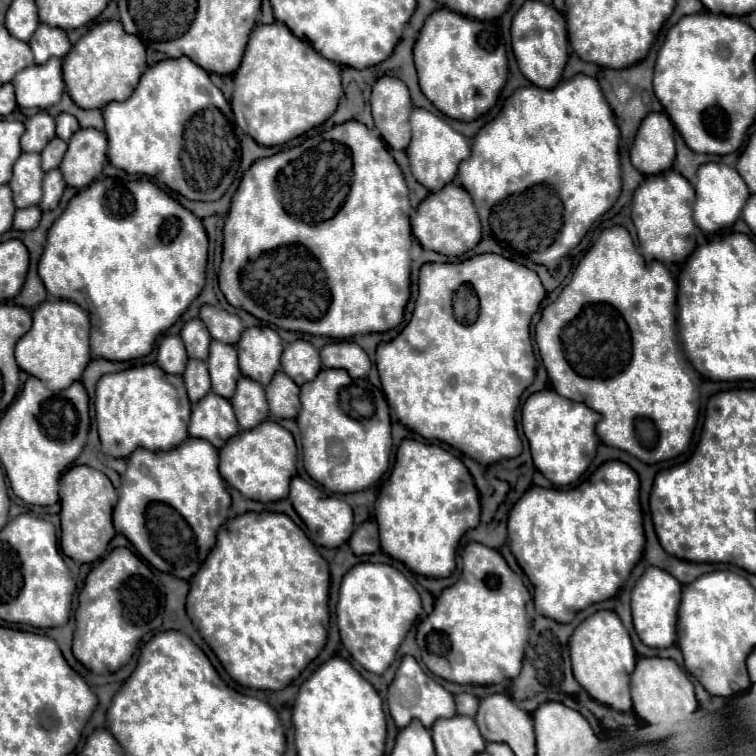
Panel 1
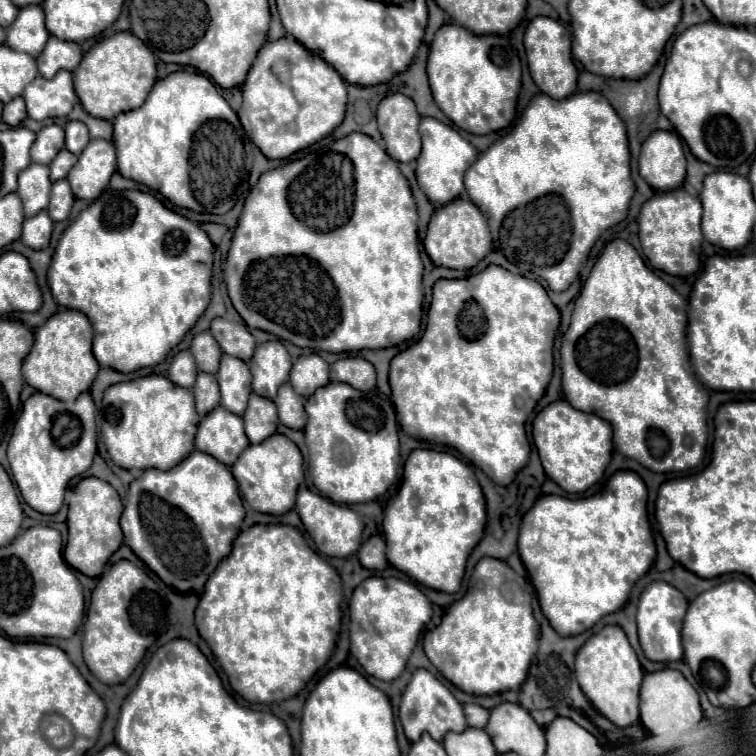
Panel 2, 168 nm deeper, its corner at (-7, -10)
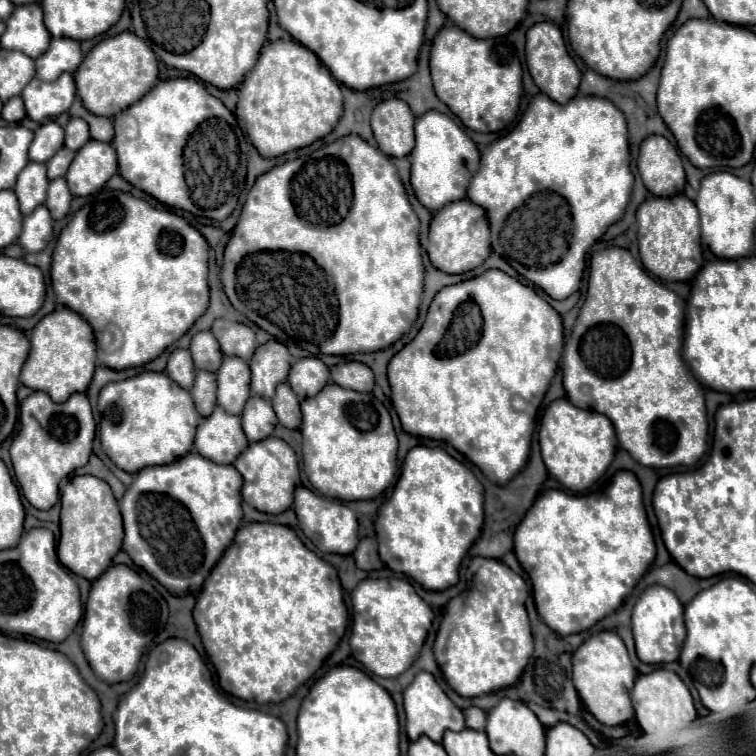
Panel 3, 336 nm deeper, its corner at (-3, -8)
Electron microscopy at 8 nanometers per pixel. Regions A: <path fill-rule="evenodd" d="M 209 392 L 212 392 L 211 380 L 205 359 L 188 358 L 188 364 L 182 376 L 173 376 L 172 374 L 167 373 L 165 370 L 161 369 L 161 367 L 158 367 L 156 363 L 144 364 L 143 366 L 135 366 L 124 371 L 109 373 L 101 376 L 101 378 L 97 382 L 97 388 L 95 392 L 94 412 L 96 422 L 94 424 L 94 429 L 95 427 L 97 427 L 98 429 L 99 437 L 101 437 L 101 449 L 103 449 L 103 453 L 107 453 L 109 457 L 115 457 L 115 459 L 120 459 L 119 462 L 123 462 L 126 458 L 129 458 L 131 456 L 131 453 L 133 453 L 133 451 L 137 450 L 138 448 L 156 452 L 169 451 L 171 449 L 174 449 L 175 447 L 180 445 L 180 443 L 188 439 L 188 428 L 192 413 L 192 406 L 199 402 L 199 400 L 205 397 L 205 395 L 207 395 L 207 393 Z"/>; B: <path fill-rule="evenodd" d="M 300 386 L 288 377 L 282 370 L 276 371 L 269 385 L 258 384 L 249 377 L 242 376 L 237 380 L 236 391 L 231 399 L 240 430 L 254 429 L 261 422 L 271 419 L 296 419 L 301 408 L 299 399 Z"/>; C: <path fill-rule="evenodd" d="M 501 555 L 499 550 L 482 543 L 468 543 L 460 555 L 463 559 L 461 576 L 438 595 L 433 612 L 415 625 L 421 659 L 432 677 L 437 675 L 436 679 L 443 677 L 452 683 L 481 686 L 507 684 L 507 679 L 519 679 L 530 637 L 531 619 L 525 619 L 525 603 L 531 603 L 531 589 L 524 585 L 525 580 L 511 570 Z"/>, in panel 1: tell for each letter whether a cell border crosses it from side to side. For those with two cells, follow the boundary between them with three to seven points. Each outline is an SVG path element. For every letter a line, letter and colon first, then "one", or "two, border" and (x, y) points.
A: two, border (182, 376), (187, 397), (192, 405)
B: two, border (264, 386), (267, 409), (270, 416)
C: one

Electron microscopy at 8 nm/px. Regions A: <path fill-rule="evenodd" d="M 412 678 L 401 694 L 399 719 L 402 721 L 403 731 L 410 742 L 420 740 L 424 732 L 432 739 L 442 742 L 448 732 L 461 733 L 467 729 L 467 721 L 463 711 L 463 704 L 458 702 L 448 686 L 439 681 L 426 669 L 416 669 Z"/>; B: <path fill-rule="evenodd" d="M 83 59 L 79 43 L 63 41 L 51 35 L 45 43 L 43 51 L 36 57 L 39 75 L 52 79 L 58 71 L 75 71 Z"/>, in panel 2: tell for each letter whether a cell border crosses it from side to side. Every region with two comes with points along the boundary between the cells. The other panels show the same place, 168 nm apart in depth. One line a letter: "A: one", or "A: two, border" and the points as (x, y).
A: one
B: one

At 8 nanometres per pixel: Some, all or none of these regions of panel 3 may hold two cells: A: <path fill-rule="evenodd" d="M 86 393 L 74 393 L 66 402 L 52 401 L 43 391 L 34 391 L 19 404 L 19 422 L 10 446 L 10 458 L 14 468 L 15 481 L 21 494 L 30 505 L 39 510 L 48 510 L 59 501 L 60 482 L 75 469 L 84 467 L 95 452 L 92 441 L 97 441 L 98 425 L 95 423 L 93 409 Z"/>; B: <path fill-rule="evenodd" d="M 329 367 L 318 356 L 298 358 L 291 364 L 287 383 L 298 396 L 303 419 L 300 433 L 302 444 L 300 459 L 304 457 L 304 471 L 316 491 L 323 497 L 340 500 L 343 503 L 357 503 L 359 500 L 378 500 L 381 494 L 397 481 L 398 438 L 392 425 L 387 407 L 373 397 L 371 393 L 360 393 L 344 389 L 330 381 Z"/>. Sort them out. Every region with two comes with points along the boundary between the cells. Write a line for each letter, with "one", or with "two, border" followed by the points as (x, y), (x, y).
A: one
B: two, border (329, 380), (313, 396), (307, 396), (300, 401)

